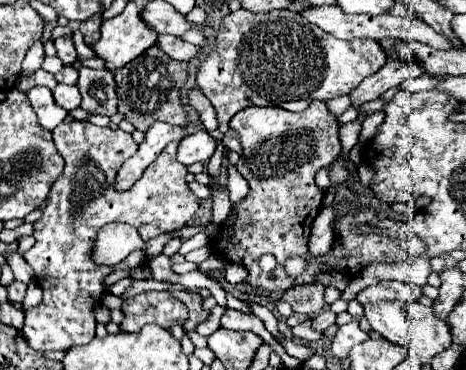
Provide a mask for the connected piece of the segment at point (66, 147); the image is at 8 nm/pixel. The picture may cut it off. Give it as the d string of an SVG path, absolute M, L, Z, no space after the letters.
M74 118L64 120L52 134L58 152L66 160L66 168L50 190L42 218L34 222L32 236L36 238L36 244L22 254L36 274L36 284L44 290L42 304L24 314L26 320L22 328L28 346L38 352L68 350L78 344L88 344L96 336L94 310L110 292L104 278L114 270L130 270L146 262L146 252L132 252L118 266L96 264L92 258L94 240L104 224L132 224L140 230L142 240L148 242L158 234L174 232L184 226L200 204L200 200L186 186L186 166L176 160L178 144L168 144L140 176L140 182L120 192L114 188L118 170L124 160L134 156L138 150L132 134Z

